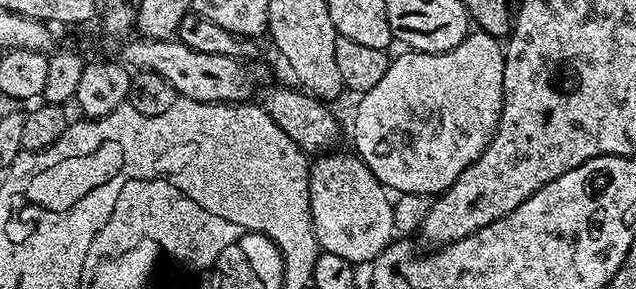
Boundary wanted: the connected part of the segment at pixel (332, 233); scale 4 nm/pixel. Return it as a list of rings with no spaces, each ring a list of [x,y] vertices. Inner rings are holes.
[[[324,152],[308,167],[308,213],[310,228],[316,233],[321,251],[334,256],[342,256],[342,260],[350,260],[354,264],[371,263],[380,255],[388,243],[393,241],[392,229],[396,226],[396,218],[392,215],[392,202],[389,191],[380,185],[380,181],[370,172],[370,168],[355,153],[336,154]]]

